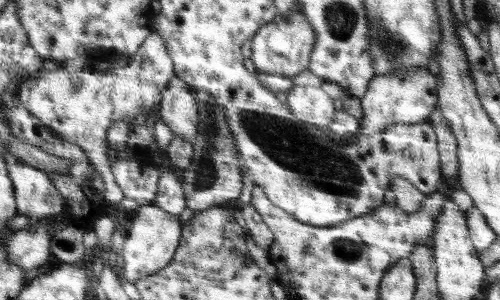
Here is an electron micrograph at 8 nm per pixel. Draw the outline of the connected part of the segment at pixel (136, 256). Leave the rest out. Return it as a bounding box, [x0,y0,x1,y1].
[120,203,182,283]

